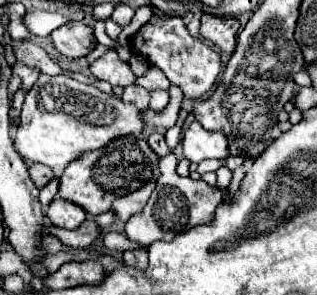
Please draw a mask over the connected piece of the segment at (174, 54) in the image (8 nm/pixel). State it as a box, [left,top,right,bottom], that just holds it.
[130,16,222,98]

